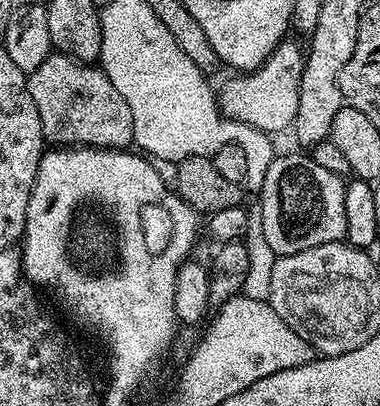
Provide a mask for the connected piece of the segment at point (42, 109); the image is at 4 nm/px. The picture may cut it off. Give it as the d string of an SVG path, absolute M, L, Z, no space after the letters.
M53 52L27 79L30 100L38 108L49 143L60 148L95 146L97 150L123 150L133 145L134 116L99 65Z

